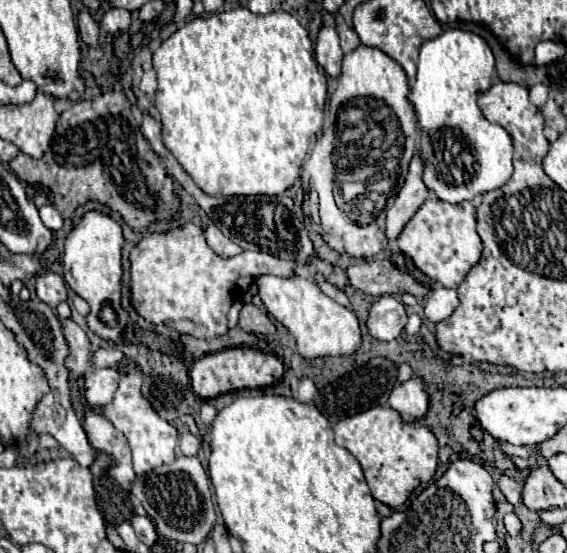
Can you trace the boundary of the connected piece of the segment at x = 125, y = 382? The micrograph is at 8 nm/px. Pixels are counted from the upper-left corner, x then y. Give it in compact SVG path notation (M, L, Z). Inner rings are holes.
M113 347L111 349L97 349L93 353L93 365L95 367L113 367L113 369L121 371L119 389L117 389L113 401L109 405L105 405L101 409L101 413L113 423L113 427L117 431L121 431L127 437L127 441L131 445L133 470L136 475L151 473L155 467L159 467L163 463L173 463L175 461L175 447L179 443L179 433L169 421L159 417L159 413L143 397L141 387L143 387L145 375L141 373L139 365L135 361L125 363L125 355Z

